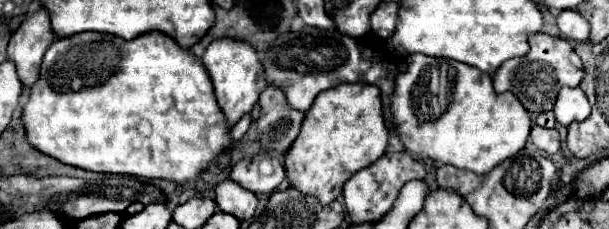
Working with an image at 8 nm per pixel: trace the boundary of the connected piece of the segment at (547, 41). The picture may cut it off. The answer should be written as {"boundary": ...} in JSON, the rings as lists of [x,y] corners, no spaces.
{"boundary":[[[531,34],[529,36],[531,50],[521,56],[507,60],[497,74],[493,76],[493,84],[497,92],[507,92],[507,88],[515,88],[515,96],[527,108],[531,116],[547,112],[553,108],[555,98],[563,86],[579,86],[583,78],[583,64],[581,58],[575,54],[573,46],[565,38],[553,38],[549,34]]]}

